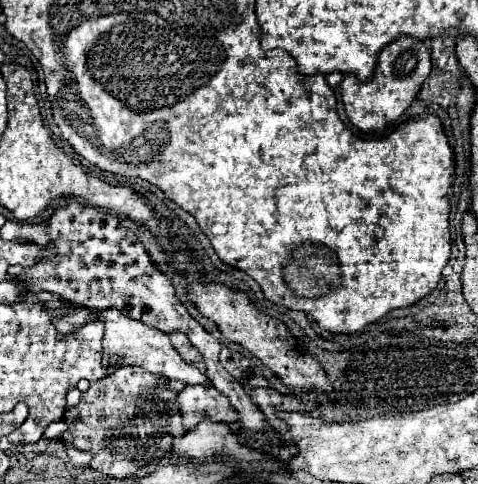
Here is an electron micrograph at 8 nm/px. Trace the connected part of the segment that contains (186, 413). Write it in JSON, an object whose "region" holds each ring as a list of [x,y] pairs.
{"region":[[[186,386],[178,394],[178,404],[182,412],[184,430],[194,428],[206,416],[214,422],[224,422],[224,424],[232,424],[238,420],[236,410],[230,404],[230,400],[222,396],[216,388]]]}

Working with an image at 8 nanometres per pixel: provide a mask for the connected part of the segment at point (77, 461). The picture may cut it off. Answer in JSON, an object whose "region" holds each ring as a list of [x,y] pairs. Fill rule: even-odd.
{"region":[[[70,448],[70,450],[66,450],[66,452],[68,452],[68,458],[70,458],[70,462],[72,462],[74,466],[78,466],[78,468],[88,468],[90,458],[88,458],[84,452],[78,452],[78,450],[74,450],[74,448]]]}

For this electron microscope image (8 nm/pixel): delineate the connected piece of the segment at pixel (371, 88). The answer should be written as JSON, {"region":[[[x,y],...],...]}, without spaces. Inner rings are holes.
{"region":[[[410,36],[396,38],[386,48],[382,48],[370,82],[358,82],[354,74],[344,74],[344,80],[340,82],[340,92],[348,120],[368,134],[384,132],[412,104],[416,94],[420,92],[422,82],[430,74],[430,68],[432,62],[426,42]]]}

